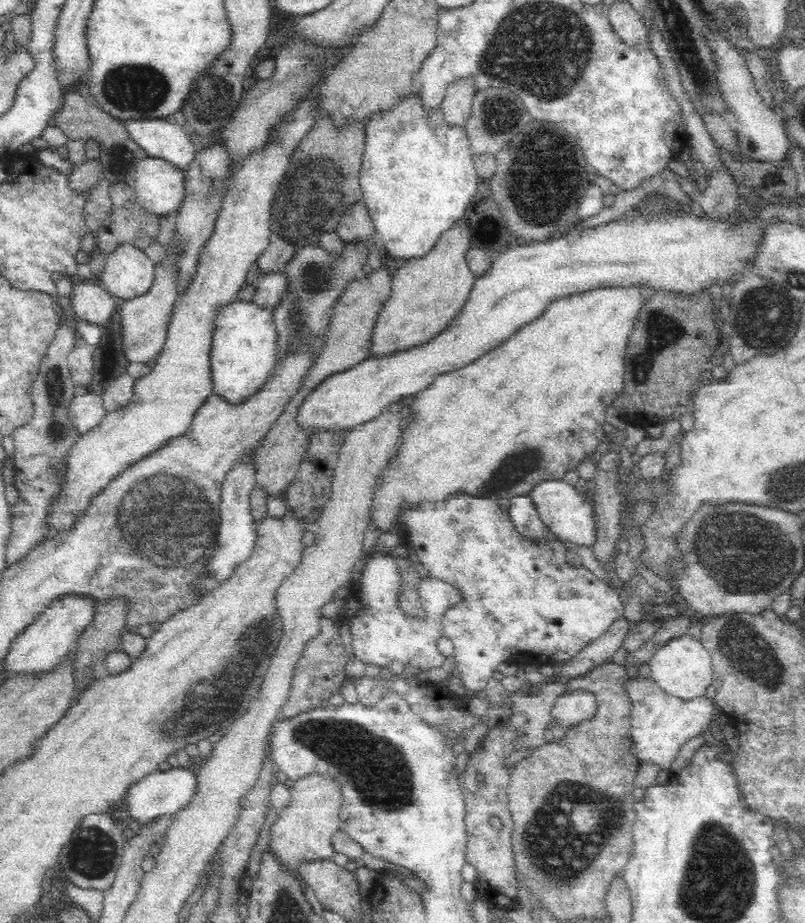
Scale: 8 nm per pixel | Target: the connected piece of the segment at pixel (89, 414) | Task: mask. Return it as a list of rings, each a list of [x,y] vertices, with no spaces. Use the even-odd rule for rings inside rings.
[[[87,389],[86,394],[75,396],[71,404],[72,419],[76,427],[86,433],[106,418],[109,410],[105,407],[103,394]]]

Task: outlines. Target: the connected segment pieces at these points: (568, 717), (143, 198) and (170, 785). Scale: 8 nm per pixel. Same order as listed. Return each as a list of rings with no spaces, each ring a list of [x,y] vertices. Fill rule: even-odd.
[[[572,688],[558,695],[552,707],[552,716],[567,729],[570,724],[589,721],[597,715],[599,700],[593,690]]]
[[[145,156],[136,164],[134,201],[143,210],[173,216],[187,196],[181,166],[162,157]]]
[[[171,768],[168,771],[157,771],[140,781],[133,782],[127,793],[122,798],[122,807],[126,814],[138,822],[139,825],[147,824],[154,816],[164,812],[177,812],[187,804],[192,797],[194,789],[193,771],[183,768]]]

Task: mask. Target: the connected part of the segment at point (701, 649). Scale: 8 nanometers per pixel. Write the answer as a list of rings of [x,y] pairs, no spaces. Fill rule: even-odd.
[[[684,632],[672,636],[653,652],[649,662],[651,677],[666,692],[680,698],[694,698],[711,689],[712,675],[714,672],[713,658],[706,645],[698,638]]]

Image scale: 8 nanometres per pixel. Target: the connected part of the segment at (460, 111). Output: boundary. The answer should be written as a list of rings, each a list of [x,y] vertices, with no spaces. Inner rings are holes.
[[[466,74],[466,76],[456,78],[455,82],[448,86],[443,101],[440,103],[446,120],[452,124],[465,123],[478,91],[480,91],[480,85],[475,76]]]

